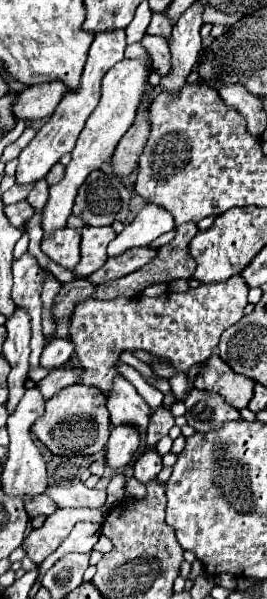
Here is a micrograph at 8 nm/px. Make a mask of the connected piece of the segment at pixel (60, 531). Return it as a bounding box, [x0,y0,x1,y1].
[23,507,109,565]

